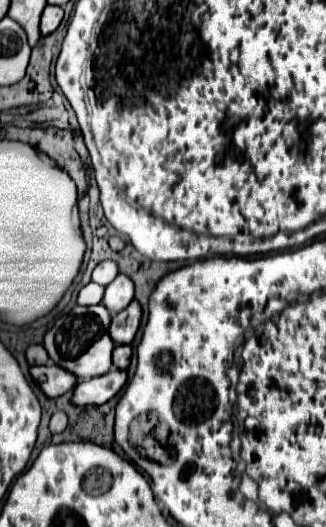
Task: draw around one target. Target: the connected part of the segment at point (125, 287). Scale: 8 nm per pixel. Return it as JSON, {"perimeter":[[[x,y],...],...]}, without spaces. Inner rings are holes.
{"perimeter":[[[117,275],[117,279],[113,279],[113,283],[109,283],[105,287],[105,295],[101,305],[109,311],[109,315],[117,315],[119,311],[123,311],[129,303],[133,301],[133,281],[125,275]]]}

